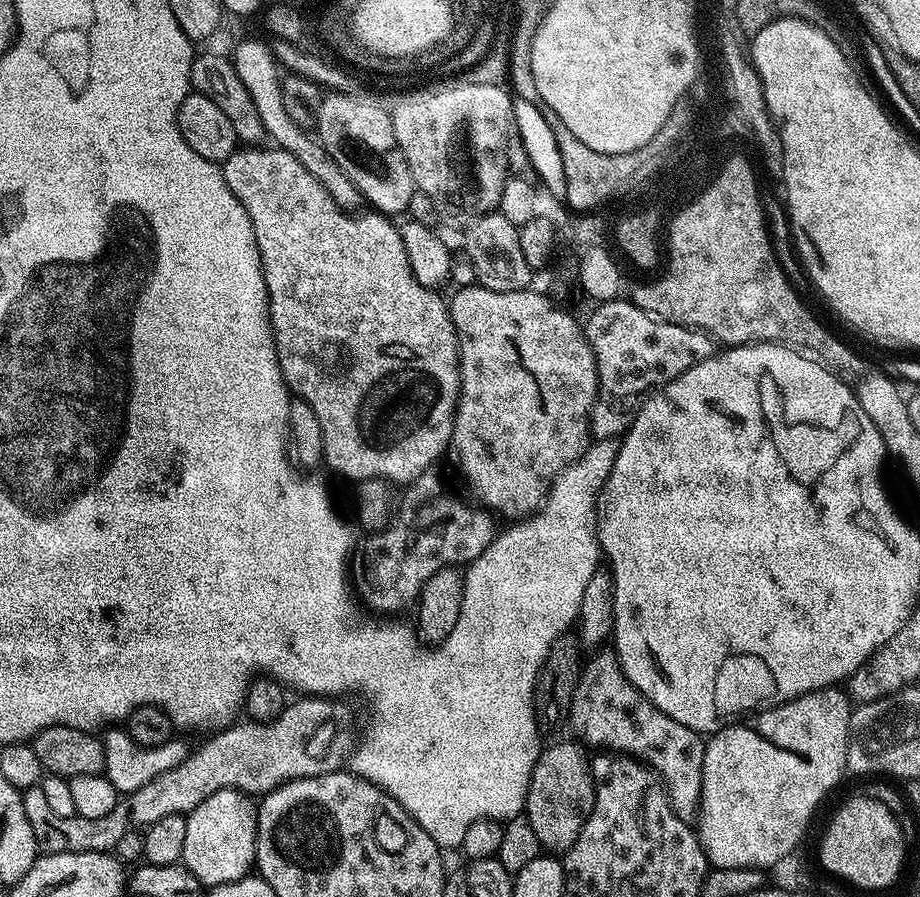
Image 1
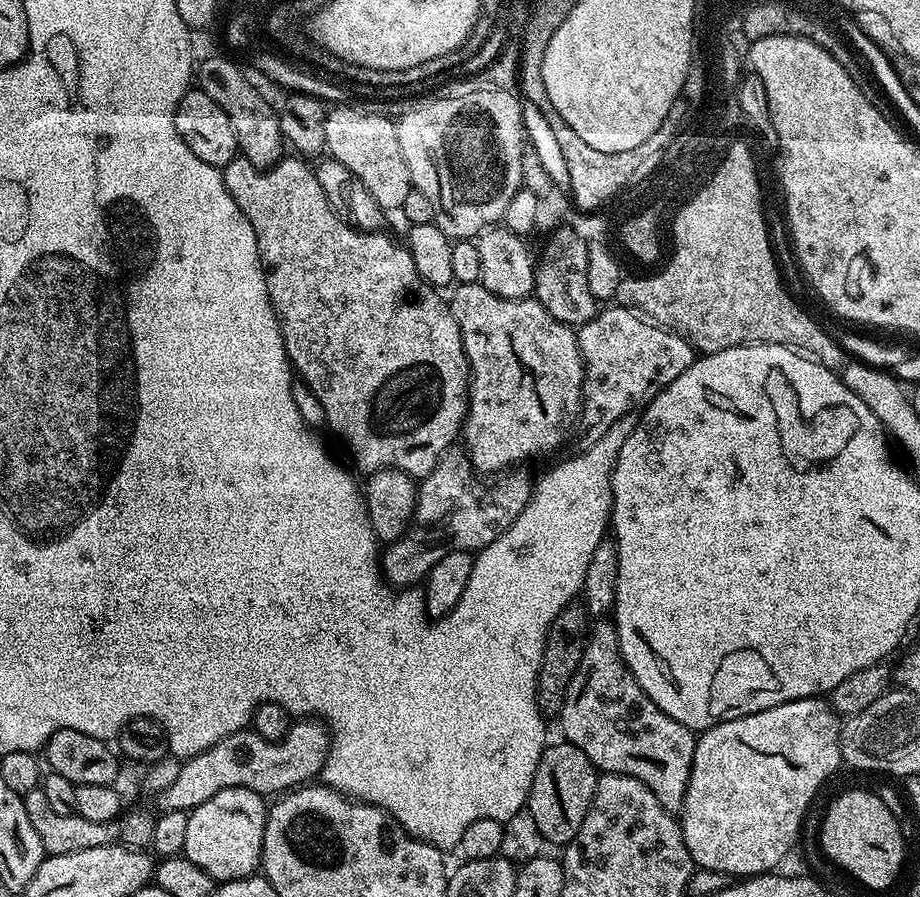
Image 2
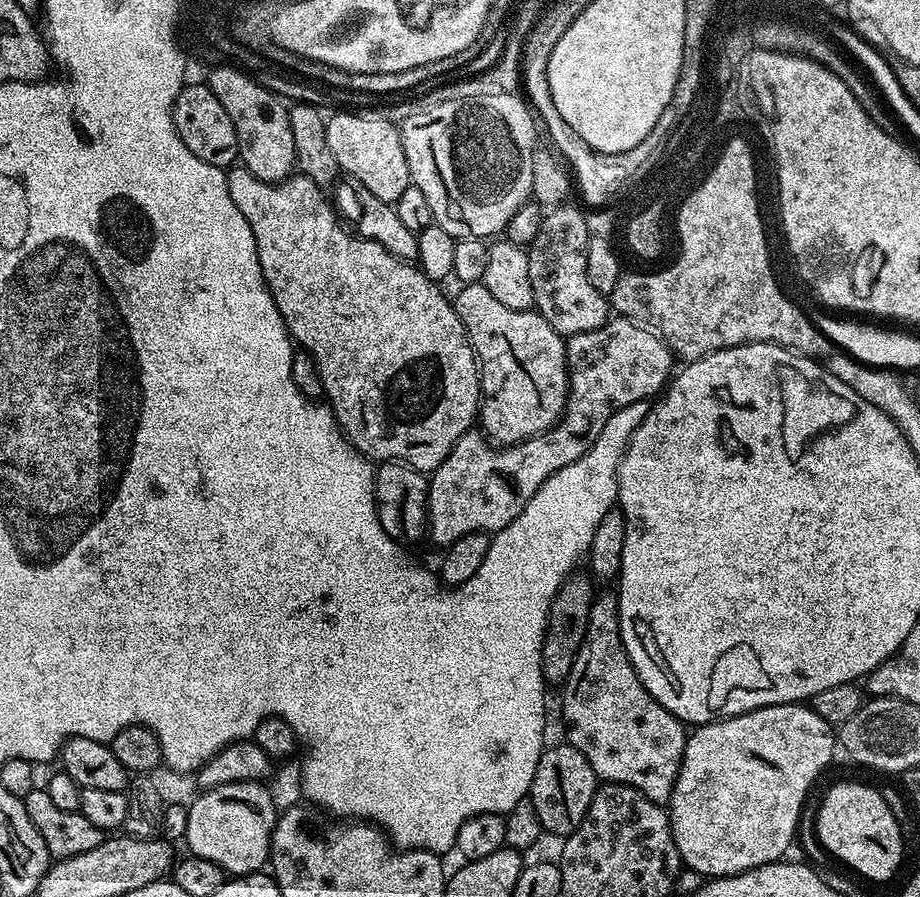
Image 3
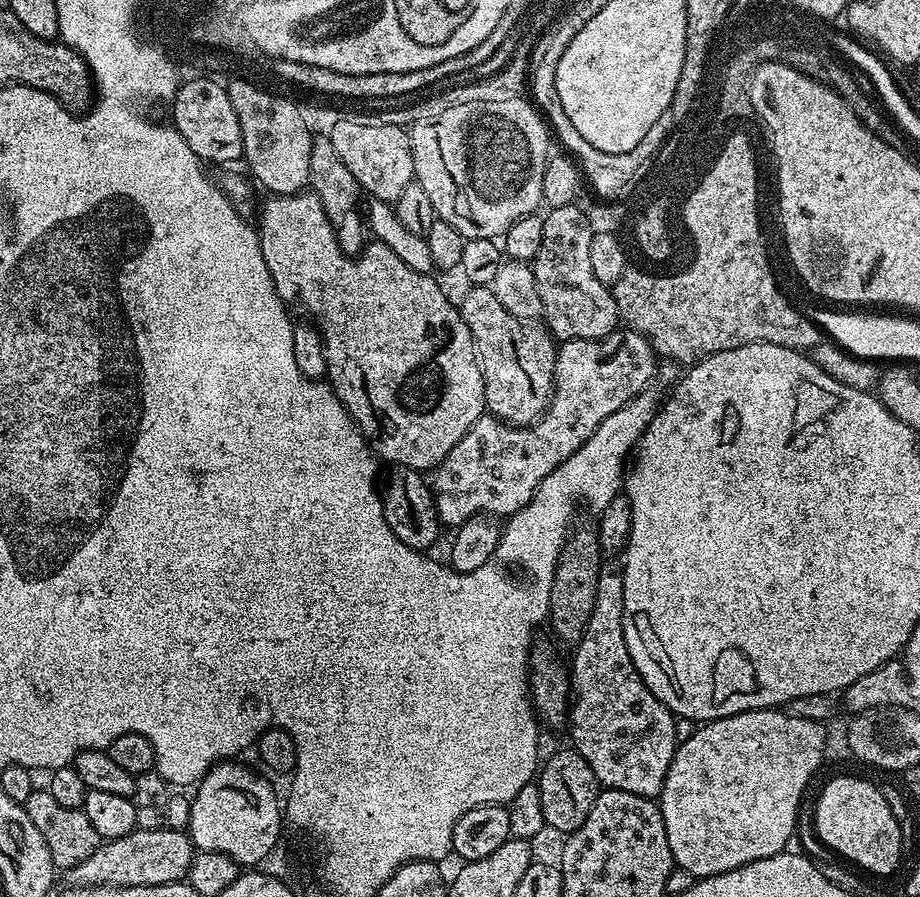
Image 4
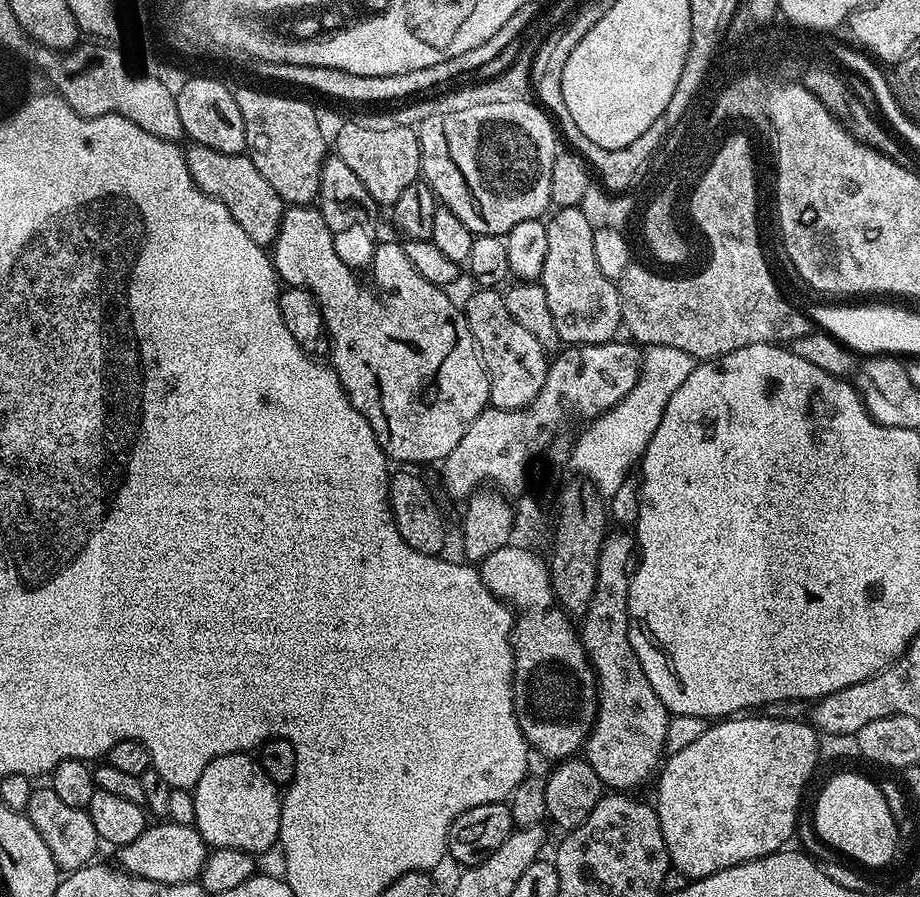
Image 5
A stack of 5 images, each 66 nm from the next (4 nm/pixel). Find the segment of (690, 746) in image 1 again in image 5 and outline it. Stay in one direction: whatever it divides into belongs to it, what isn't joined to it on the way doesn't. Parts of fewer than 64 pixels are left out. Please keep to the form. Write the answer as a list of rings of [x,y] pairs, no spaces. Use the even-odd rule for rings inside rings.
[[[628,530],[609,531],[598,558],[594,598],[590,598],[590,606],[578,628],[598,689],[596,718],[584,740],[582,756],[608,790],[632,790],[628,788],[651,781],[665,755],[670,713],[662,698],[654,694],[654,686],[650,686],[650,678],[646,678],[646,670],[642,670],[642,662],[638,662],[638,654],[634,654],[628,629],[628,595],[637,563],[635,535]]]

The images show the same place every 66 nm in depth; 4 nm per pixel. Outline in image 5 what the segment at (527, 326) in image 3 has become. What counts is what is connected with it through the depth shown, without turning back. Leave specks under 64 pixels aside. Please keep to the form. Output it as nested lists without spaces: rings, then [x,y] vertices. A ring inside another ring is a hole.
[[[494,288],[475,289],[476,293],[462,304],[470,334],[476,339],[476,347],[484,361],[488,373],[488,398],[494,408],[524,408],[534,398],[538,390],[550,379],[550,360],[544,347],[523,326],[518,326],[506,310],[503,295]]]

